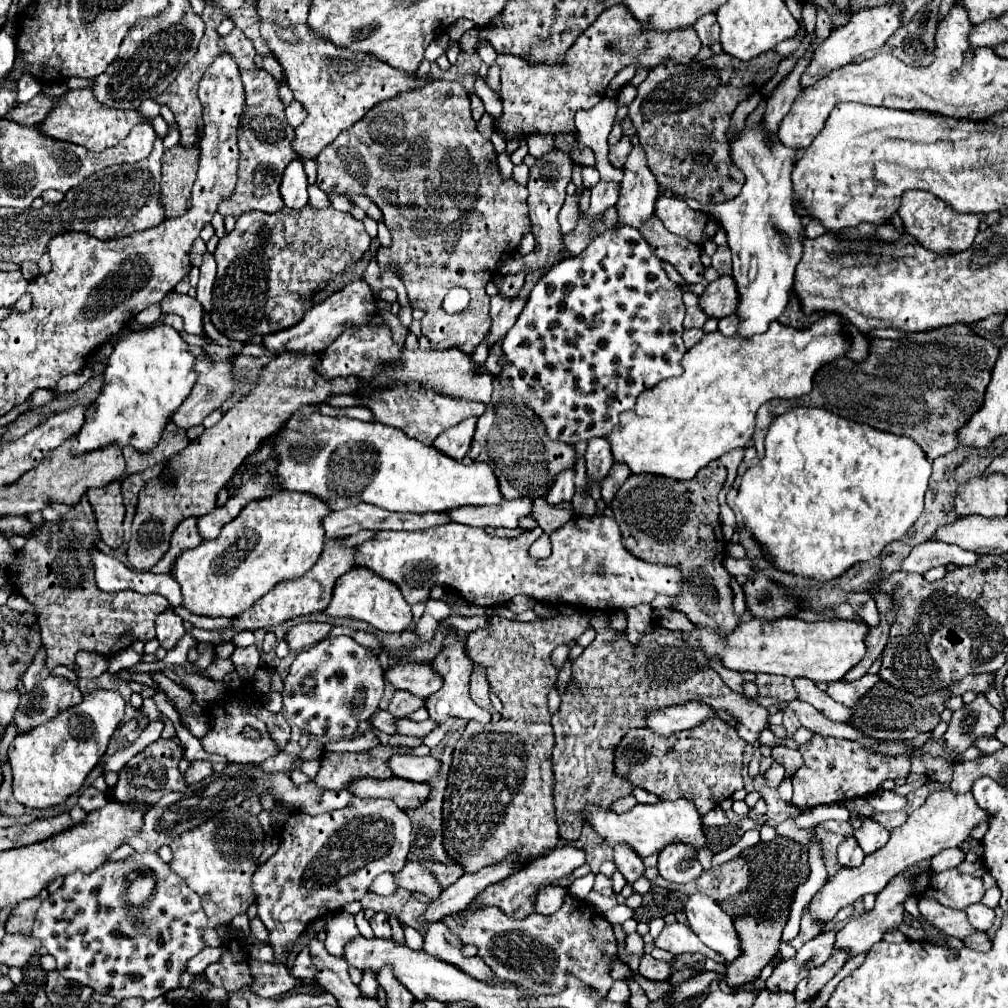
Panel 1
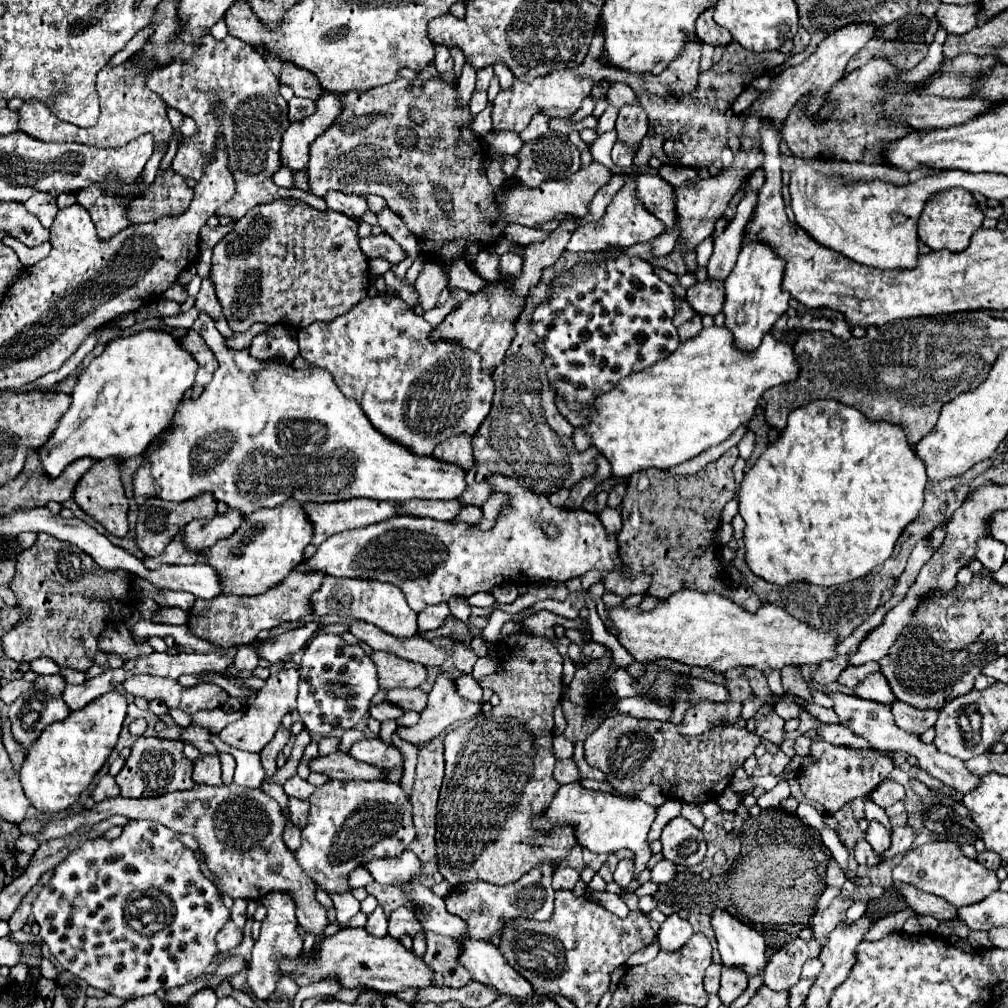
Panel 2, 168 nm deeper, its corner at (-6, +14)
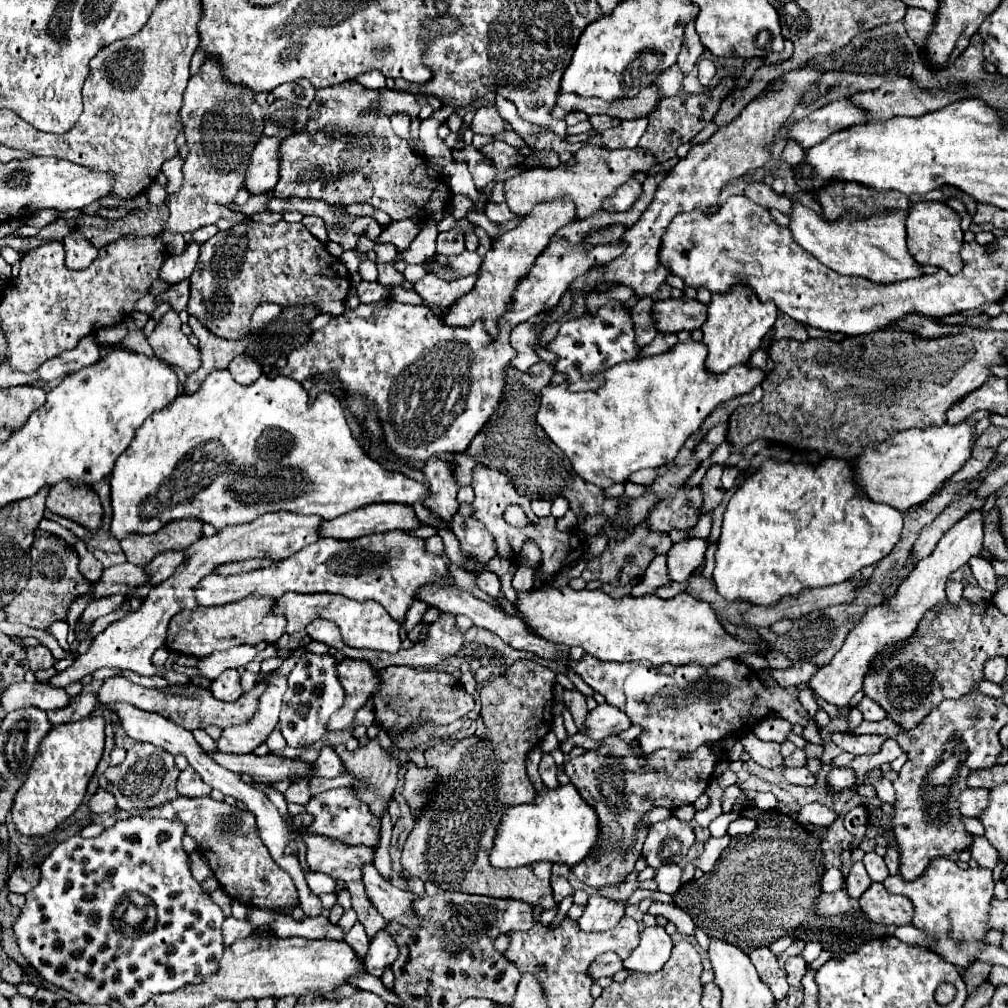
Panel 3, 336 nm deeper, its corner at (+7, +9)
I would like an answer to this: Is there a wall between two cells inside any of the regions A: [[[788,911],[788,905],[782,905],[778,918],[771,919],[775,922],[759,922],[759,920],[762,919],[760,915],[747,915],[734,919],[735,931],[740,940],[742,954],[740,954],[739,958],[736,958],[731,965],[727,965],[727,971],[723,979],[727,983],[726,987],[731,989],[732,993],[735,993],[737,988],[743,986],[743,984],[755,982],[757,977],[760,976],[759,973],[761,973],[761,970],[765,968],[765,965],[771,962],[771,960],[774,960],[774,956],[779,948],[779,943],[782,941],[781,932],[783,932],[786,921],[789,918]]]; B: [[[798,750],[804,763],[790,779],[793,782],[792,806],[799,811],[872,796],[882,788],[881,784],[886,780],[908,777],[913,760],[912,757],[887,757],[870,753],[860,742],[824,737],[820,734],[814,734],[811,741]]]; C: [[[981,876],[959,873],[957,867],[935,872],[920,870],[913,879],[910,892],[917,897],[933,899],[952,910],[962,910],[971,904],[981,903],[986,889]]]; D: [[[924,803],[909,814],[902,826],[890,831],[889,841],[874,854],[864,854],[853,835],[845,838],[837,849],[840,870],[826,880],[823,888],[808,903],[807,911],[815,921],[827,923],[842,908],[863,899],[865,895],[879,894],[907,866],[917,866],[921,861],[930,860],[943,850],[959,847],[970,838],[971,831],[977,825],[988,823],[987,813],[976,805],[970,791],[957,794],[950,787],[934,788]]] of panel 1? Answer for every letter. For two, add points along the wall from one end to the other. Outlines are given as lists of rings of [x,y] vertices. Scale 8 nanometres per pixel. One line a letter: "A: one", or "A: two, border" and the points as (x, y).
A: one
B: one
C: one
D: two, border (866, 855), (861, 863), (855, 867), (841, 867)

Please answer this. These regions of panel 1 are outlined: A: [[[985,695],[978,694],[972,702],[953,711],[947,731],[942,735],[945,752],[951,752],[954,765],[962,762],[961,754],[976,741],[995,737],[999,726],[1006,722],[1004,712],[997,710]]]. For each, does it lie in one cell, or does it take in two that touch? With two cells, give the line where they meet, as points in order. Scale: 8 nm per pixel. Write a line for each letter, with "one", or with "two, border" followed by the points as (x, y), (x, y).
A: one

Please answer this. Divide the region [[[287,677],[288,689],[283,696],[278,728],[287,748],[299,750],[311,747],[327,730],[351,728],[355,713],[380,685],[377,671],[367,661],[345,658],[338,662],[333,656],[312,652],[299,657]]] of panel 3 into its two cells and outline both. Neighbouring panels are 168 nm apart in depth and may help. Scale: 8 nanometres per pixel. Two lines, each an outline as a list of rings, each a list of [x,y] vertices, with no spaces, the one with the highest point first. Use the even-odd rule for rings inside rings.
[[[306,652],[287,674],[288,689],[283,696],[278,728],[286,740],[287,748],[299,750],[311,747],[327,733],[330,716],[339,712],[344,704],[344,688],[336,674],[337,659],[330,655]]]
[[[345,658],[336,664],[336,674],[339,677],[340,684],[344,688],[344,704],[340,706],[339,712],[330,716],[327,723],[327,730],[338,731],[338,729],[349,729],[355,718],[355,713],[369,701],[369,697],[376,691],[380,685],[377,671],[370,666],[370,663],[363,660]]]

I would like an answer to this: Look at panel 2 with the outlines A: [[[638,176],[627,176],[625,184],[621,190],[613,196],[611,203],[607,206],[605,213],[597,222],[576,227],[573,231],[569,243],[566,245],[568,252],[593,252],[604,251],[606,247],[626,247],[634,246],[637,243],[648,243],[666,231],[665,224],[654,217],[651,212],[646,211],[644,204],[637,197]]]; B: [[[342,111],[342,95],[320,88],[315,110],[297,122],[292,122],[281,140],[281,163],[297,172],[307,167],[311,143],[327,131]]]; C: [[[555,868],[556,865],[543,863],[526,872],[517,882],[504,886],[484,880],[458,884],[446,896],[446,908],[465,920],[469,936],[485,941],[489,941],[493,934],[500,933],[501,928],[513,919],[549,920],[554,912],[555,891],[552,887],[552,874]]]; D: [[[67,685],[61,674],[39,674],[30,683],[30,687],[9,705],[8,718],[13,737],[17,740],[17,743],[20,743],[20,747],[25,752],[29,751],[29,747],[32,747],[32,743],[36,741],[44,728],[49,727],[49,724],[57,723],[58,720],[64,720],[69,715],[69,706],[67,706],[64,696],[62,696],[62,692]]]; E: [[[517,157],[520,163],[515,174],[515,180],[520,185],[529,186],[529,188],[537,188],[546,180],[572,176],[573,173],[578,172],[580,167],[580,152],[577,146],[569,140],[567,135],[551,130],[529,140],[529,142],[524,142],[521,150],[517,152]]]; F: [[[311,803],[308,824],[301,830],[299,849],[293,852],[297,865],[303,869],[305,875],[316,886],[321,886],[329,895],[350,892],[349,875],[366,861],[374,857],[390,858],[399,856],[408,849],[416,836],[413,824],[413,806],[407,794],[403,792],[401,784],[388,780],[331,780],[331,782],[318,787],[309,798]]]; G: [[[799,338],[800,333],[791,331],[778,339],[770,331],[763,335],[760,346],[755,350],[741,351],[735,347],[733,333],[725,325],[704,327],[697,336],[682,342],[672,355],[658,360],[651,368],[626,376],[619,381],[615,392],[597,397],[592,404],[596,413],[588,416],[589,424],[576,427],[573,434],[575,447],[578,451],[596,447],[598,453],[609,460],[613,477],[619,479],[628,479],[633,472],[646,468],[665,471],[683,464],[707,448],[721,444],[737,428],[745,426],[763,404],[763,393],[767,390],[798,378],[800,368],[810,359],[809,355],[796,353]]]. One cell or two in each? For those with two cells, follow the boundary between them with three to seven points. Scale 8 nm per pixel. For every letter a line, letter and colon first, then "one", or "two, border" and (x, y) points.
A: one
B: one
C: one
D: one
E: one
F: one
G: one

